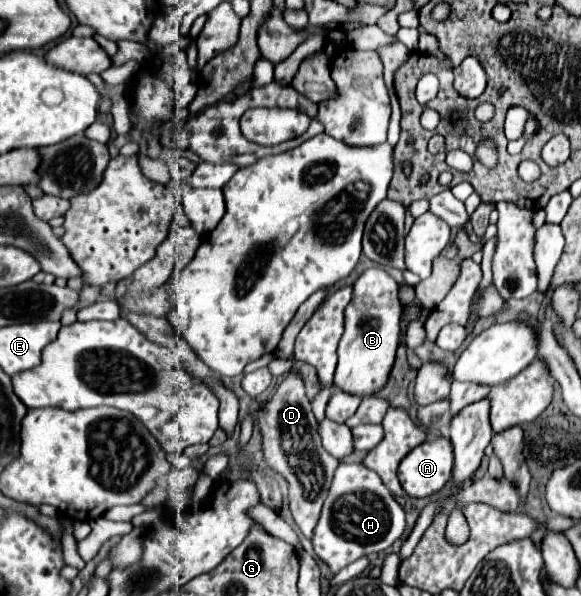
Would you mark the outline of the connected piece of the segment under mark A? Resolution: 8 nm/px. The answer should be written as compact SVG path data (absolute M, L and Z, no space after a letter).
M432 438L416 446L398 466L398 480L410 498L440 492L452 476L454 452L448 438Z

